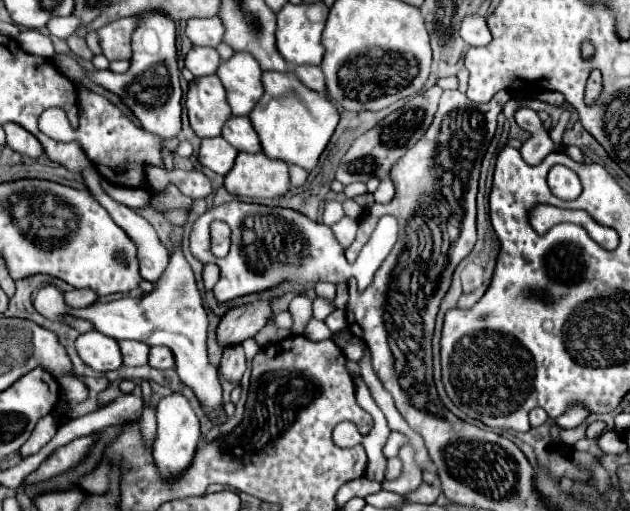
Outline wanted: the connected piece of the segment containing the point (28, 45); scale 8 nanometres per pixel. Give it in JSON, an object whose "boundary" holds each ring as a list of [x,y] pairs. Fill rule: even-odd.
{"boundary":[[[23,29],[17,35],[17,43],[19,43],[19,47],[25,53],[31,53],[31,55],[41,55],[41,57],[47,57],[47,59],[55,55],[55,49],[53,49],[51,39],[47,35],[43,35],[43,33],[39,33],[39,31]]]}

